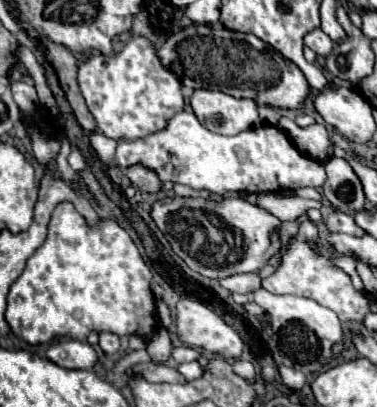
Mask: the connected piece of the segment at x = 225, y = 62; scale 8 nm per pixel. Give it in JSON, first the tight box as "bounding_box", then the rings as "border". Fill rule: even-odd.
{"bounding_box":[158,26,310,110],"border":[[[188,26],[186,32],[170,36],[166,44],[158,48],[158,56],[162,64],[182,82],[192,82],[196,88],[222,90],[236,98],[252,98],[258,104],[268,104],[274,108],[298,110],[310,94],[310,84],[294,62],[284,60],[280,52],[262,44],[256,36],[244,36],[240,32],[226,30],[224,26]]]}

